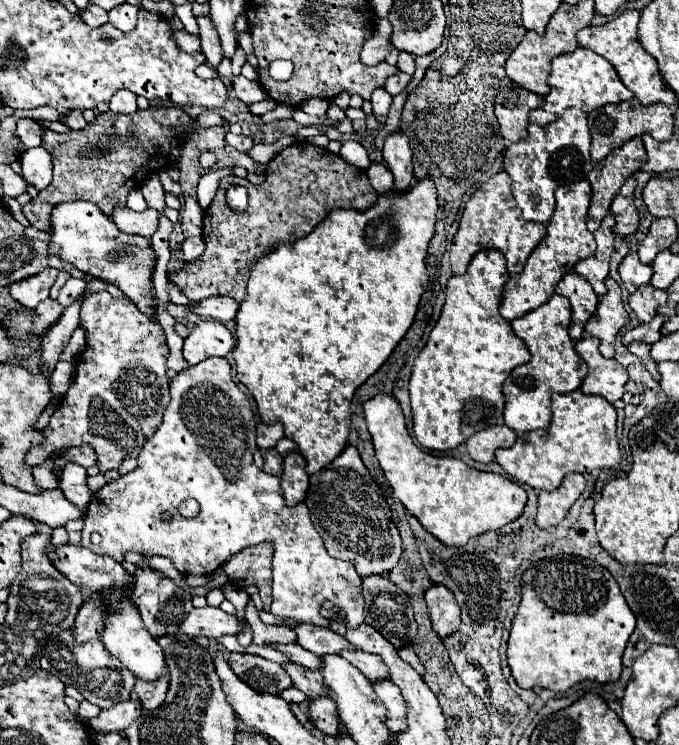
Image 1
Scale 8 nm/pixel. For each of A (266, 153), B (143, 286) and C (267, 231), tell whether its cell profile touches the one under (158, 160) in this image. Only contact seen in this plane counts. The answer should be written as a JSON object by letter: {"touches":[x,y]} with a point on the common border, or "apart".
{"A":{"touches":[252,158]},"B":{"touches":[77,200]},"C":{"touches":[256,183]}}

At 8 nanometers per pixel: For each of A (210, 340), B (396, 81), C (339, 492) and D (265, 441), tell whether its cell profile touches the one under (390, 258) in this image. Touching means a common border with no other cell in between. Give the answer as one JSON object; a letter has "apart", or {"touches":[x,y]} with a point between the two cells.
{"A":{"touches":[235,341]},"B":"apart","C":{"touches":[329,462]},"D":{"touches":[275,422]}}

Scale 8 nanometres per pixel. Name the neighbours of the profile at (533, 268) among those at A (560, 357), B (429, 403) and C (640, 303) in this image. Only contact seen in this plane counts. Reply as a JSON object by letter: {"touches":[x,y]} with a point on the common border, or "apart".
{"A":{"touches":[534,308]},"B":{"touches":[501,302]},"C":"apart"}

